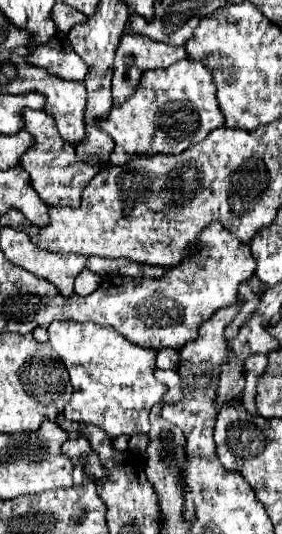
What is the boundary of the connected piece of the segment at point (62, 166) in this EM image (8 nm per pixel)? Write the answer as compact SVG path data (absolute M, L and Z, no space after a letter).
M24 108L22 126L34 138L34 144L20 158L20 166L30 174L32 188L48 206L80 206L82 190L102 166L96 164L96 160L78 160L74 148L60 138L52 116L48 116L44 110Z

